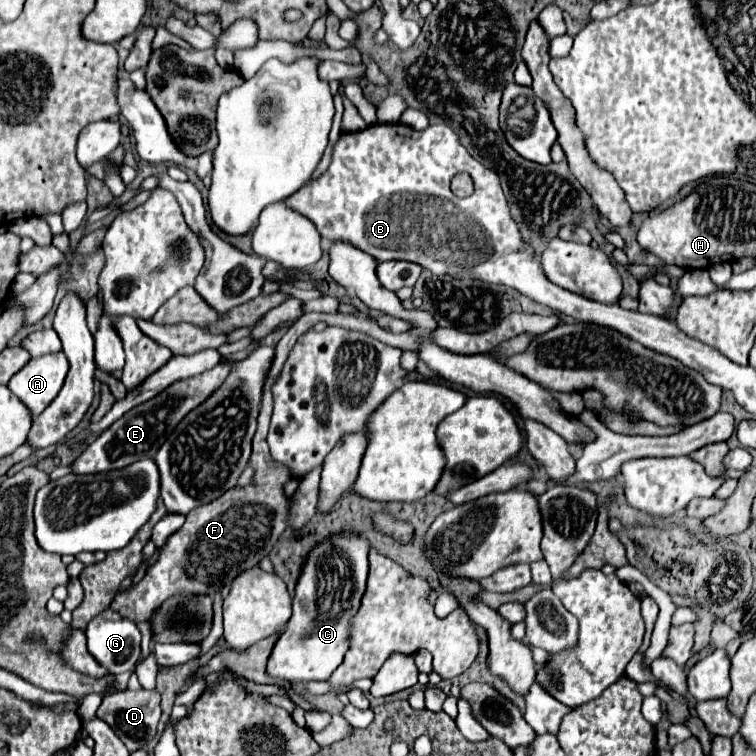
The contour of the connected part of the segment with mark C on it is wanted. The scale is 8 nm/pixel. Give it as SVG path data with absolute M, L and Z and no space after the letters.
M360 532L330 534L304 560L292 616L268 658L268 674L282 680L328 680L348 652L350 622L360 608L368 576L368 542Z

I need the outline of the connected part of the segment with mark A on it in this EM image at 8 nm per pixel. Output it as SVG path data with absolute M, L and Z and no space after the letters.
M64 352L32 358L8 386L28 406L32 416L38 416L60 392L68 374L68 360Z

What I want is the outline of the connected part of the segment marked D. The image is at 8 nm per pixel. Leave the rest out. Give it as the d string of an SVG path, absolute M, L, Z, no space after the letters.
M124 690L120 694L106 696L96 716L102 718L108 726L112 726L112 730L120 736L120 740L126 744L130 752L136 752L156 736L160 720L160 694L156 690Z

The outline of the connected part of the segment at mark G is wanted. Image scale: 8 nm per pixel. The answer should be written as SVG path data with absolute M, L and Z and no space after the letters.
M104 610L100 612L86 628L86 638L88 638L88 652L102 664L110 674L122 674L122 672L132 672L138 658L140 658L140 630L136 624L114 610Z

